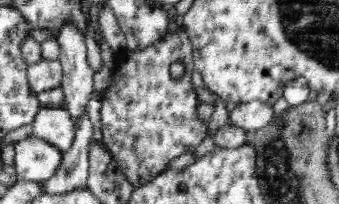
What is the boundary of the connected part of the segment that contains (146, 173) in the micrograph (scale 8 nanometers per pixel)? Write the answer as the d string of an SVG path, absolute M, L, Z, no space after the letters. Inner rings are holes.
M178 26L176 35L162 35L162 39L150 44L139 51L116 52L116 73L112 79L112 87L106 95L106 99L101 99L101 130L103 143L111 152L113 158L118 162L118 167L128 178L128 181L137 187L144 186L156 179L160 174L166 173L168 163L184 153L193 153L194 149L202 143L206 137L206 125L200 121L196 109L198 109L198 99L196 90L192 84L192 71L194 71L194 60L192 46L186 28ZM172 63L182 63L184 65L184 75L180 79L172 78L170 67Z

